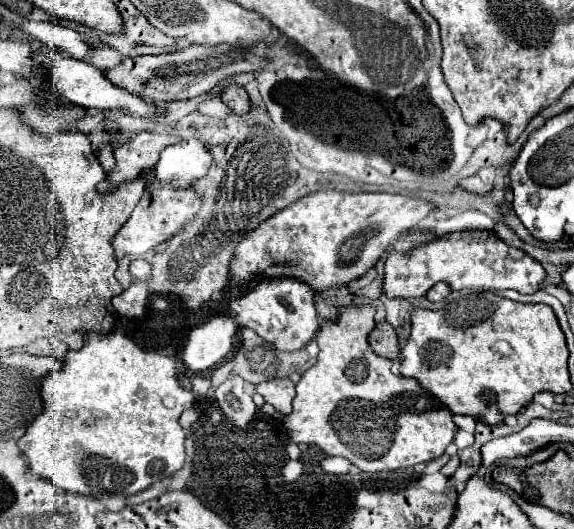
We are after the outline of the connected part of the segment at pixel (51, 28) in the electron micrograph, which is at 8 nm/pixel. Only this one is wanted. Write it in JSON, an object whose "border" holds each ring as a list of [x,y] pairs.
{"border":[[[28,22],[22,26],[30,36],[42,40],[50,48],[58,48],[60,52],[68,52],[74,58],[84,60],[92,56],[92,48],[80,38],[78,32],[58,24],[58,22]]]}

